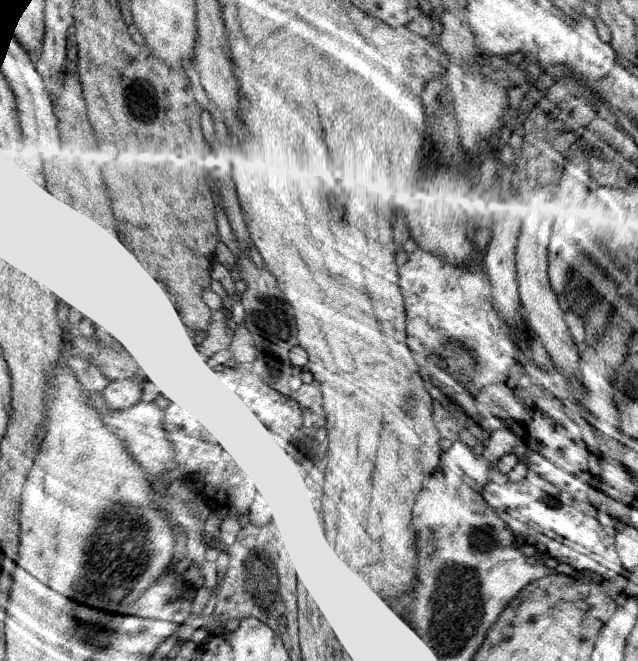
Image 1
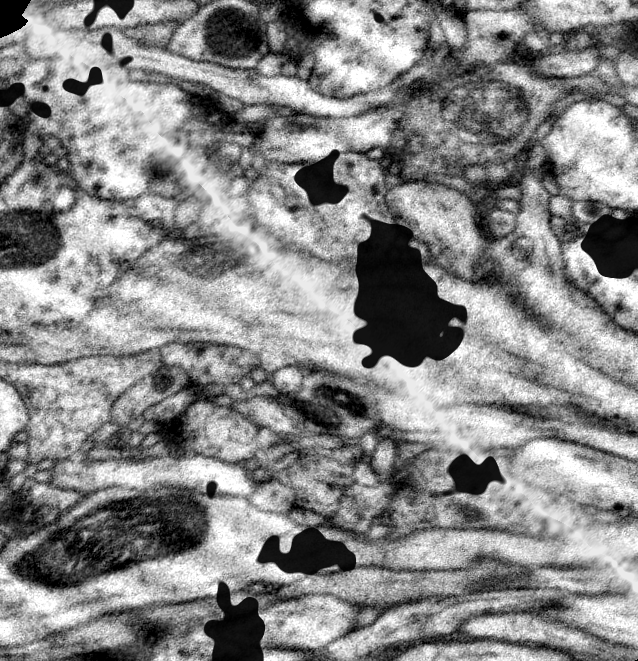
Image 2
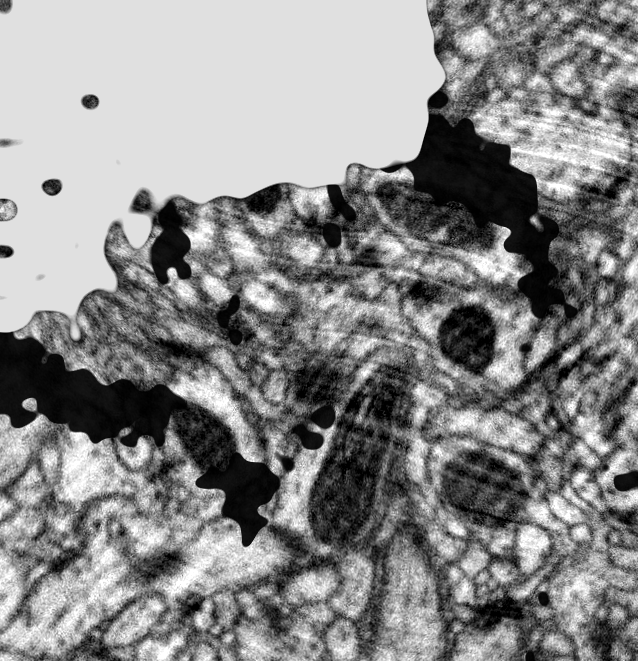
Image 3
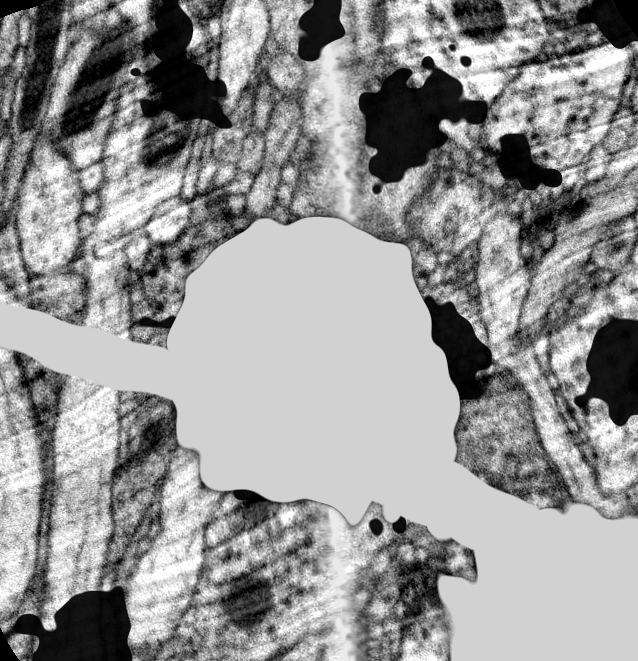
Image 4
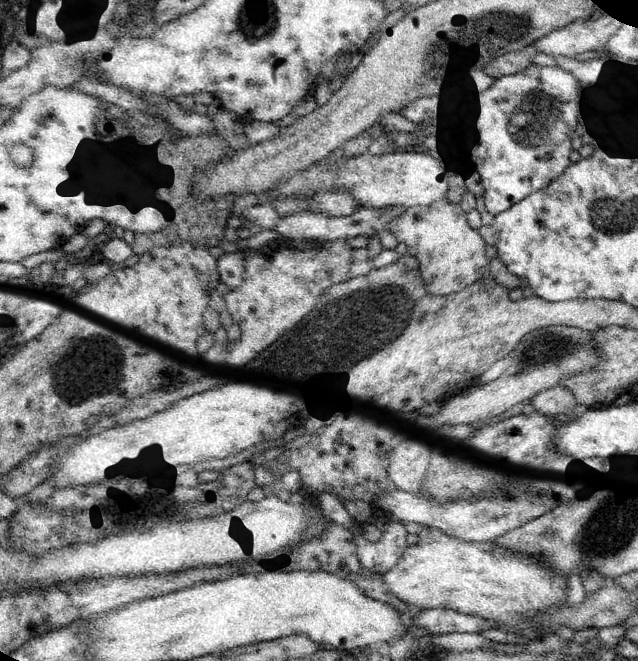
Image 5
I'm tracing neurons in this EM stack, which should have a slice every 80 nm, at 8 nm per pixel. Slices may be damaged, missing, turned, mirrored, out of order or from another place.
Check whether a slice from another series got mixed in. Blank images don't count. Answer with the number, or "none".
3

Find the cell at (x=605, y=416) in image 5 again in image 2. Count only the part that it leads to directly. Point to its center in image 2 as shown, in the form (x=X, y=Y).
(x=208, y=476)

